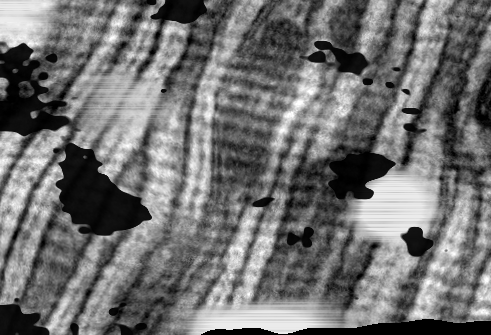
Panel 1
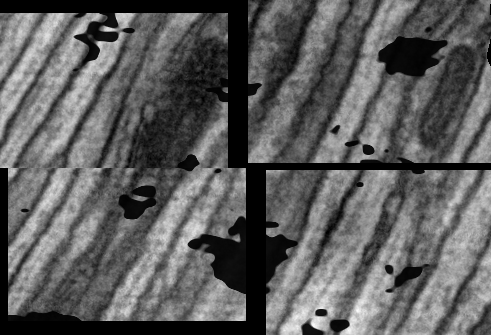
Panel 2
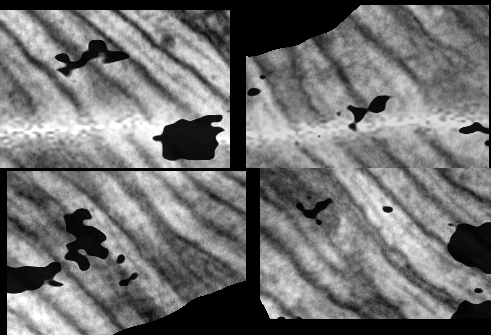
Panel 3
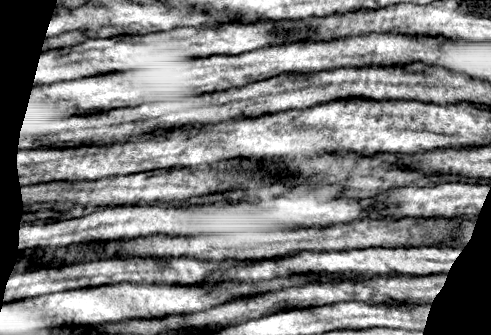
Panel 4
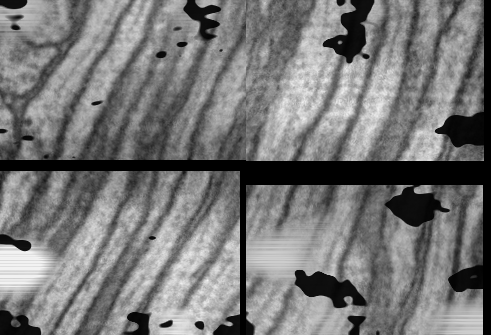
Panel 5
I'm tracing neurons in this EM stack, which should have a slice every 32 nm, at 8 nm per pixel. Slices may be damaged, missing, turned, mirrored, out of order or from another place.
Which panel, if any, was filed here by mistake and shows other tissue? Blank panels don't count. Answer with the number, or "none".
none

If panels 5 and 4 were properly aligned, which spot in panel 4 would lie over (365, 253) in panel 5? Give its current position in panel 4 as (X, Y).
(251, 32)

